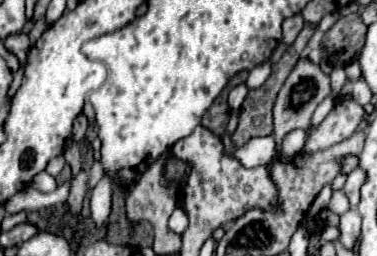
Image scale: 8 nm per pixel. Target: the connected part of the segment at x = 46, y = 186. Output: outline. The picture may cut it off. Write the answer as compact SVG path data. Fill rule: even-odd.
M43 171L43 173L39 173L37 177L33 177L33 183L31 183L37 191L41 191L43 193L49 193L51 191L55 191L57 189L57 183L55 183L55 177L51 177L47 171Z

